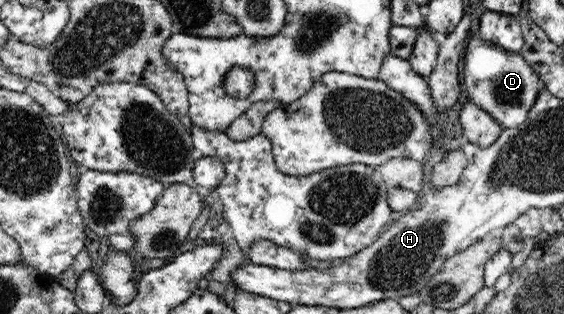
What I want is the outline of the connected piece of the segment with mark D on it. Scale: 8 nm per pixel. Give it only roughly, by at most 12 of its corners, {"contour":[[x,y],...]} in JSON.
{"contour":[[476,35],[470,101],[502,128],[526,123],[544,87],[530,63]]}

